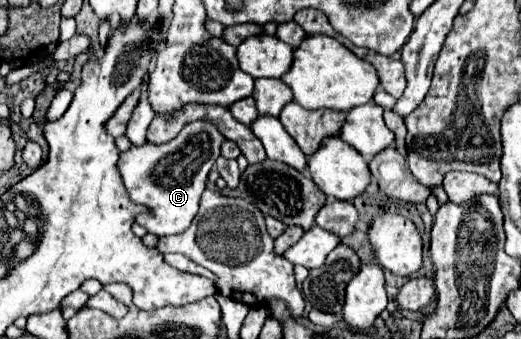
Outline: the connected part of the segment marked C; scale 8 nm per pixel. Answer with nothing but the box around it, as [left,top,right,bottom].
[117,120,225,236]

